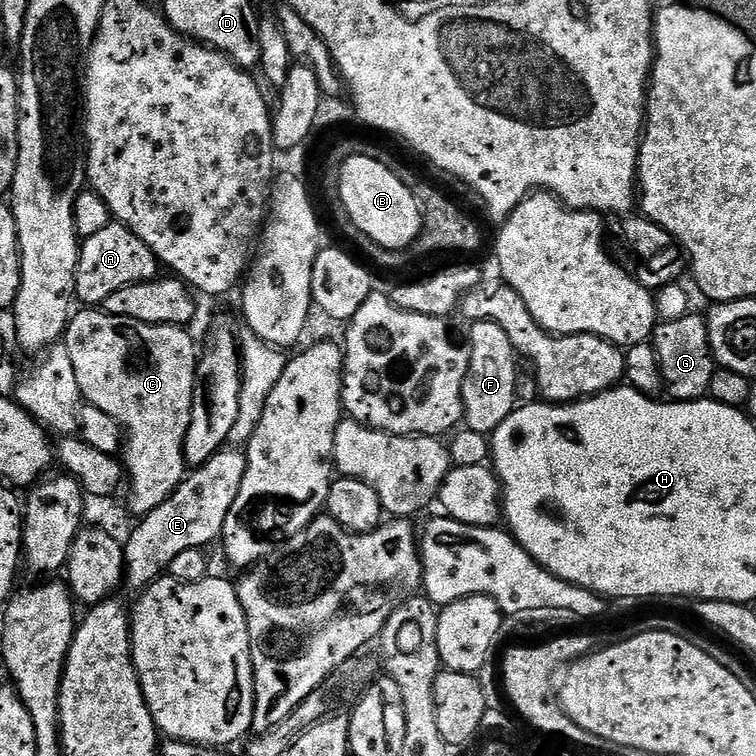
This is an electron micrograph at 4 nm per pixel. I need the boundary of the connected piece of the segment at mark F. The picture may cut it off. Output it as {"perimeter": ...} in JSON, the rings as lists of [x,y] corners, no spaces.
{"perimeter":[[[489,320],[473,321],[469,325],[468,340],[466,336],[466,344],[469,349],[469,360],[467,374],[463,379],[461,398],[463,400],[464,424],[465,427],[474,433],[482,433],[491,435],[505,421],[512,409],[516,406],[516,382],[518,376],[516,374],[516,364],[518,360],[512,349],[510,338],[506,332],[502,330],[497,323]]]}

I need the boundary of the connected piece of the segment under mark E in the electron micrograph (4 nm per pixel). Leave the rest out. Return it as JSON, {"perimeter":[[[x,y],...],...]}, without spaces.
{"perimeter":[[[228,446],[223,450],[216,452],[214,458],[210,458],[202,465],[201,468],[191,469],[185,475],[184,481],[175,488],[154,510],[150,510],[139,521],[140,524],[128,536],[128,541],[123,541],[124,549],[124,567],[122,569],[123,579],[128,580],[128,584],[135,590],[143,590],[155,580],[161,579],[167,573],[170,562],[178,558],[178,554],[184,553],[185,550],[194,550],[195,548],[207,549],[207,544],[212,544],[221,539],[224,535],[224,523],[226,514],[230,514],[230,506],[234,506],[234,498],[238,498],[238,486],[242,486],[242,478],[246,474],[247,455],[235,447]]]}

